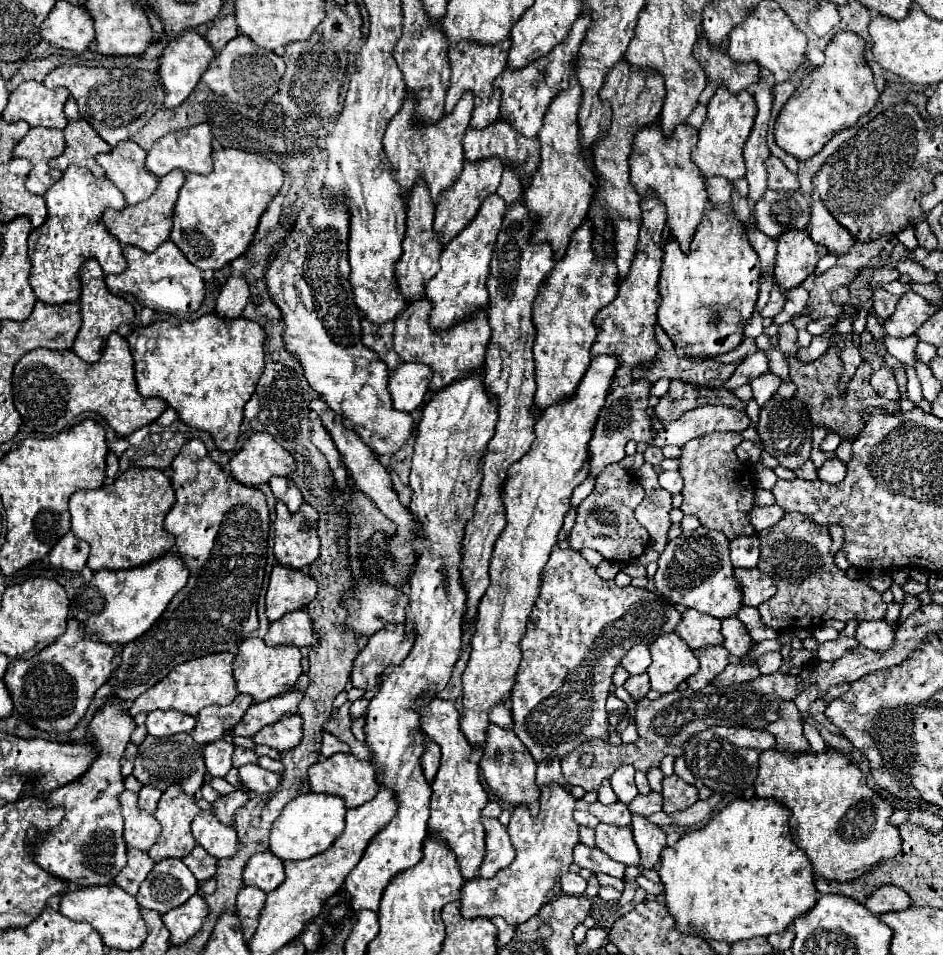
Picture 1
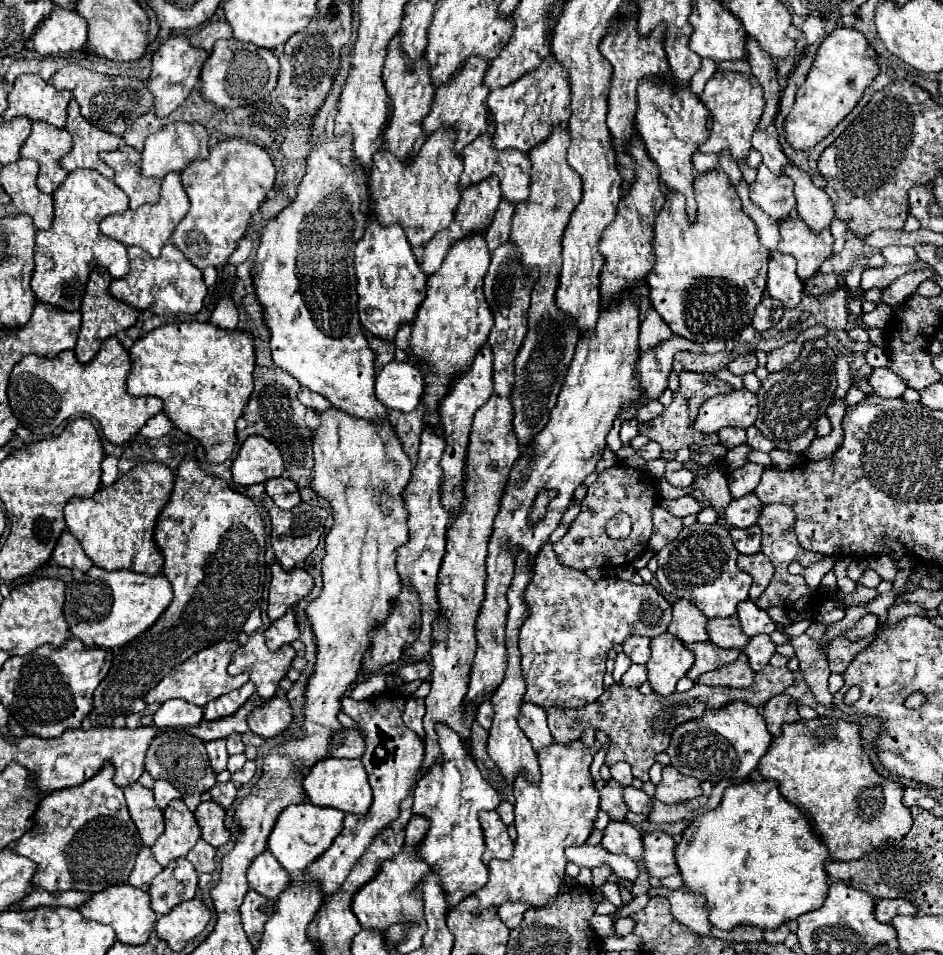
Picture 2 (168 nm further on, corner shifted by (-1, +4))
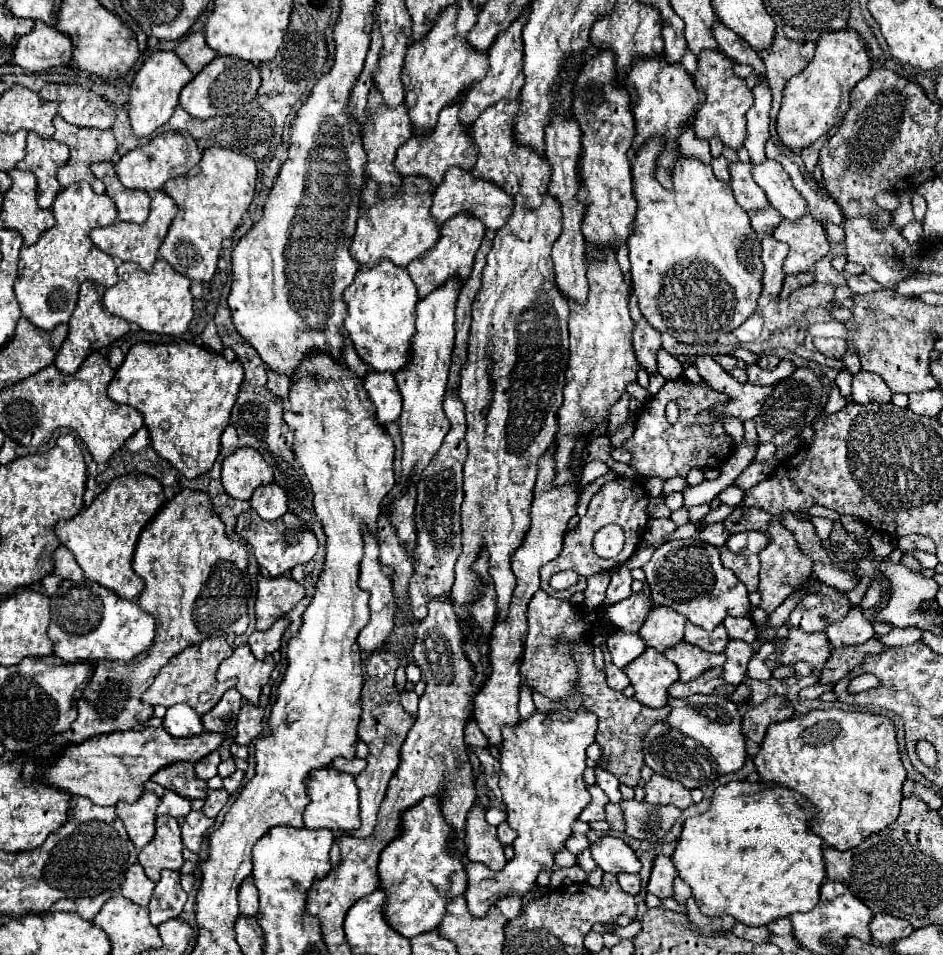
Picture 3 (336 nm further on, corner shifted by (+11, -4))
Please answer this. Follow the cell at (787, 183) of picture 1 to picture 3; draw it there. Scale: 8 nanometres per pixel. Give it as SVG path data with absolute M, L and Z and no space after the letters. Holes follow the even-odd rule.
M764 78L764 82L754 82L754 104L752 108L746 112L746 120L748 120L748 136L744 140L744 146L750 152L750 160L752 162L762 162L766 158L764 154L764 144L768 140L768 110L770 110L770 102L772 102L772 94L770 94L770 86Z

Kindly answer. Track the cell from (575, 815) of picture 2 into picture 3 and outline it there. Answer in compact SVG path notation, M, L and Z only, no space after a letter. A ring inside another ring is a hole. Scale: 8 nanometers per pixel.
M560 710L560 712L534 712L532 718L518 720L516 726L504 726L502 730L502 746L500 746L500 790L506 804L508 824L518 832L514 840L516 856L500 870L492 872L486 866L466 862L468 888L464 892L468 900L468 910L474 916L488 914L490 906L504 896L524 896L532 892L536 878L542 868L550 868L554 864L554 852L564 848L564 842L572 834L572 822L580 816L580 812L588 806L590 794L584 784L586 770L586 748L594 742L596 734L596 716L592 712L580 710Z

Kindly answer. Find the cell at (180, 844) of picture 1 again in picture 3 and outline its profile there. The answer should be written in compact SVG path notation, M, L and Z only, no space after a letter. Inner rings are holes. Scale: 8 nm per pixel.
M158 816L156 818L156 836L154 840L144 846L138 854L138 864L144 868L146 876L152 882L160 880L160 872L164 868L168 870L180 870L184 864L182 860L182 838L180 838L180 826L176 818L172 816Z

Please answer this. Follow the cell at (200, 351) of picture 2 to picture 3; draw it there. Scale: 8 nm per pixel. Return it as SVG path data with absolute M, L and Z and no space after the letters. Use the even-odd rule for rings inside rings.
M140 342L130 348L122 366L116 370L116 376L108 386L108 396L116 404L128 404L142 414L144 426L150 432L150 444L160 458L168 460L186 478L198 478L204 472L208 472L214 460L218 458L220 436L224 428L230 424L230 410L238 398L238 388L242 380L244 370L238 360L226 362L222 354L196 346L194 342L176 342L176 344Z

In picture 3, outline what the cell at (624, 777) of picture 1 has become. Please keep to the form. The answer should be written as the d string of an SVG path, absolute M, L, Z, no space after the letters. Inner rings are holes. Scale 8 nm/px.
M596 768L596 784L608 794L610 802L620 802L622 796L620 796L620 790L618 790L618 780L612 772L608 772L606 768Z

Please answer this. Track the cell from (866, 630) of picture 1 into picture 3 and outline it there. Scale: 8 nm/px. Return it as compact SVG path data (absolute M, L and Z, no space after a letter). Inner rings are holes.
M852 606L850 612L840 622L834 622L832 626L826 628L826 636L830 640L830 646L838 648L862 644L874 636L874 630L872 624L864 618L860 606Z

